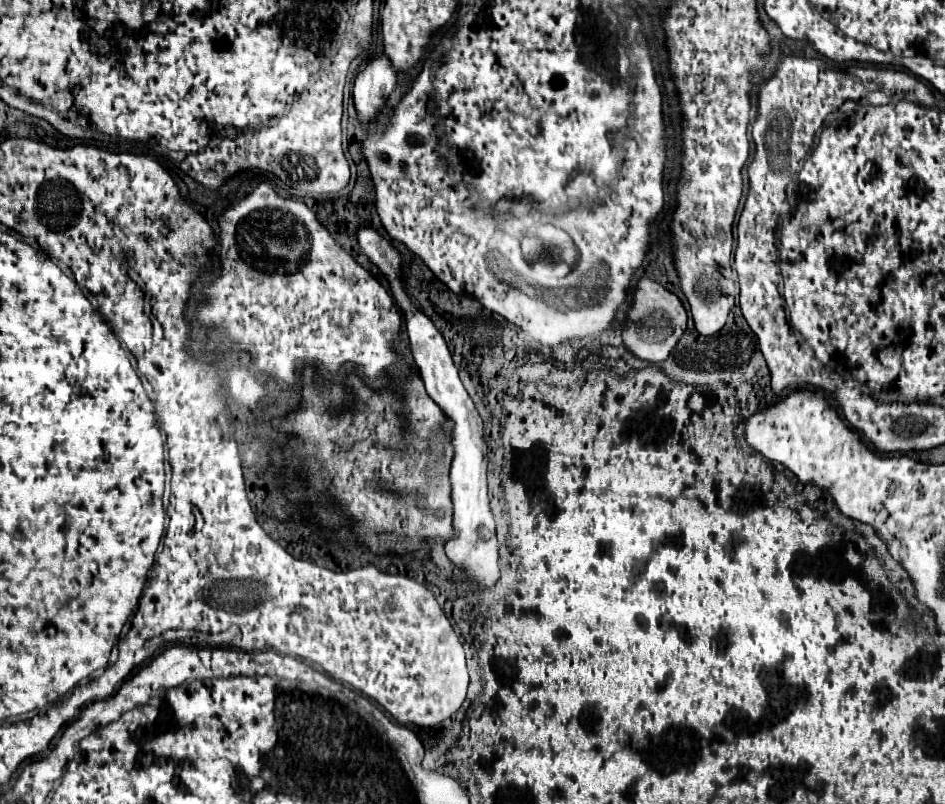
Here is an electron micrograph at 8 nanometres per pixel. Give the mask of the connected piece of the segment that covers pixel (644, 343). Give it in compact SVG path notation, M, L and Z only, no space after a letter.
M641 277L635 285L633 303L627 311L627 319L625 319L623 331L621 331L623 345L627 347L627 351L643 361L661 363L669 357L669 353L673 351L673 347L677 345L677 341L685 333L685 329L687 329L687 311L685 311L683 303L677 299L677 295L673 295L671 291L667 291L653 279Z

